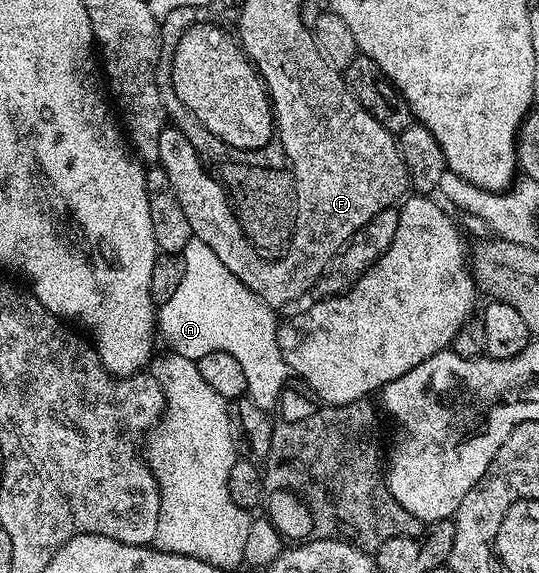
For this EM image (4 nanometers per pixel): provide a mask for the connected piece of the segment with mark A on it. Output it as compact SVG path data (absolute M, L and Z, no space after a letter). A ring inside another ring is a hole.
M186 279L180 282L176 294L172 294L172 298L168 298L168 302L160 305L156 312L156 328L166 339L165 347L171 352L186 356L189 360L197 361L199 356L208 354L209 352L227 352L232 354L232 358L236 358L236 362L240 362L240 367L244 369L244 382L246 383L246 395L254 400L256 406L270 410L278 403L279 396L282 395L287 387L286 376L288 377L288 369L286 359L282 357L280 350L280 342L278 341L278 325L279 317L276 318L275 309L269 304L262 301L259 296L252 290L246 292L246 314L216 314L214 308L210 308L212 314L204 314L202 308L198 306L198 302L194 300L194 294L188 290Z

